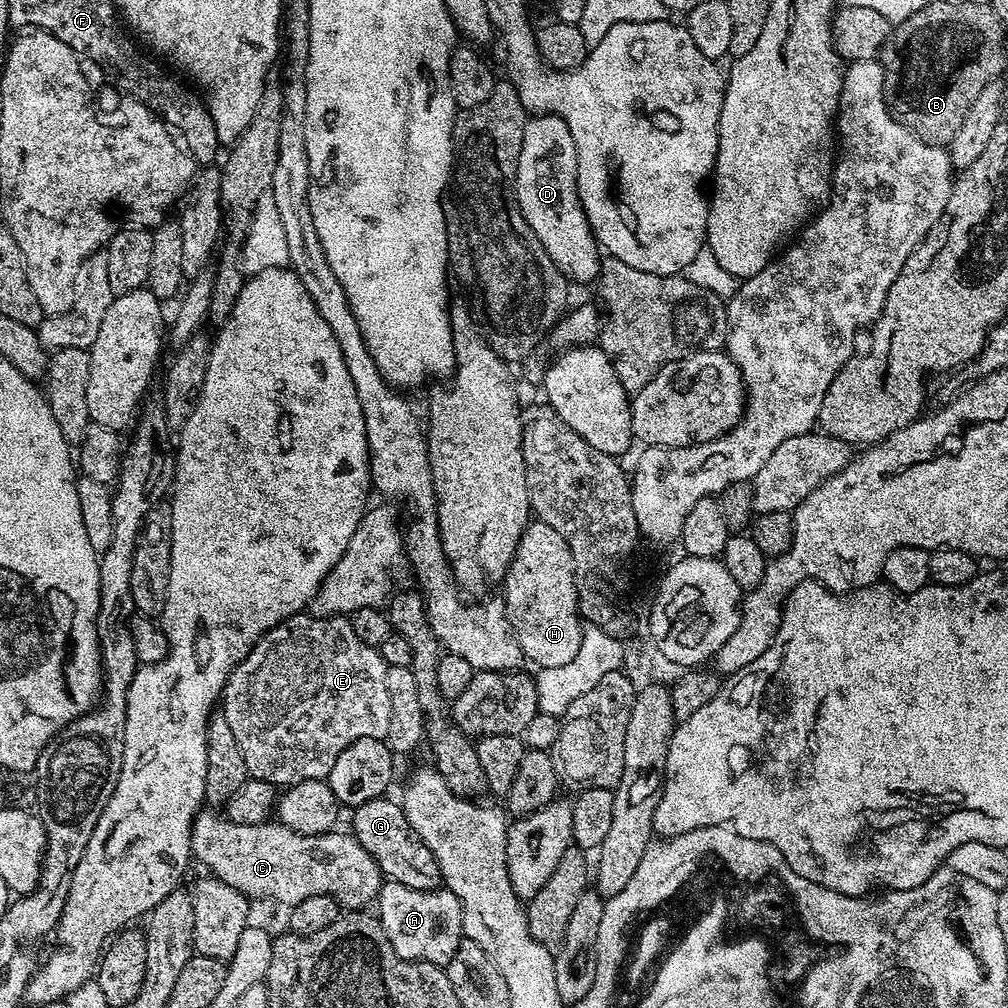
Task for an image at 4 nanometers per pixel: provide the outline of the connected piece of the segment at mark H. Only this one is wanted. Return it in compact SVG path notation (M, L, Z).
M532 518L524 527L508 573L502 581L502 599L508 609L508 621L518 638L525 661L537 669L566 666L582 646L584 624L576 593L576 565L572 562L570 546L558 530L546 522Z

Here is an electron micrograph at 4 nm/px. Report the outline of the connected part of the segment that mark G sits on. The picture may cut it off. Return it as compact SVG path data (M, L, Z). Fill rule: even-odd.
M389 798L371 800L358 805L351 813L350 831L362 846L366 846L366 854L378 862L381 873L389 881L402 883L413 890L434 891L441 887L442 881L438 862L434 854L430 854L430 846L418 838L414 826L406 818L403 807Z

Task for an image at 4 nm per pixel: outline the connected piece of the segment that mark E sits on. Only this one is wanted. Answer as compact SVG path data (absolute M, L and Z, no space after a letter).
M301 614L286 618L278 626L270 629L252 647L250 654L246 654L244 661L232 670L222 693L222 711L226 722L230 722L230 730L234 734L234 738L238 738L242 758L246 758L249 777L253 780L265 780L277 786L291 786L307 780L327 780L338 754L342 754L342 750L346 750L346 746L350 746L350 742L358 742L358 738L384 740L390 730L390 693L386 687L388 667L388 663L380 657L380 649L366 646L366 642L362 642L362 638L358 638L358 634L354 634L351 619L346 616Z

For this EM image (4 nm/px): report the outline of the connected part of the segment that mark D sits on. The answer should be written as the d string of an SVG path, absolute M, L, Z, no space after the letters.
M536 114L529 119L524 128L522 138L522 150L518 154L518 166L516 167L516 201L522 210L522 218L534 230L538 242L550 254L554 266L569 281L580 284L591 285L600 274L600 261L602 259L602 249L596 243L596 236L592 232L592 227L588 225L588 219L584 213L582 202L578 198L576 189L576 175L578 174L578 154L574 146L574 138L570 134L570 126L562 118L551 114Z

